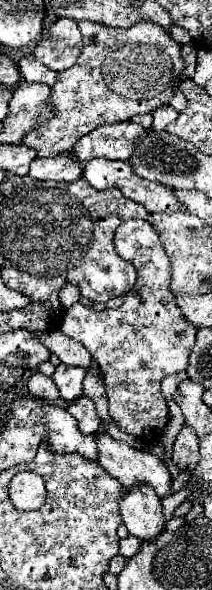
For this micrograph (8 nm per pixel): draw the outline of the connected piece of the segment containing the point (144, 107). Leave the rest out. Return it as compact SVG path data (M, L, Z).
M80 20L78 28L84 36L84 50L72 68L58 74L58 82L52 86L50 102L56 106L56 116L42 122L22 140L22 144L28 148L34 148L38 156L62 154L66 150L72 150L78 138L82 138L84 134L88 134L90 130L102 124L126 122L136 114L152 112L160 104L168 104L170 98L174 96L174 86L180 82L180 74L184 70L180 44L174 42L170 34L166 34L160 26L152 22L134 24L132 28L112 28L112 26Z

